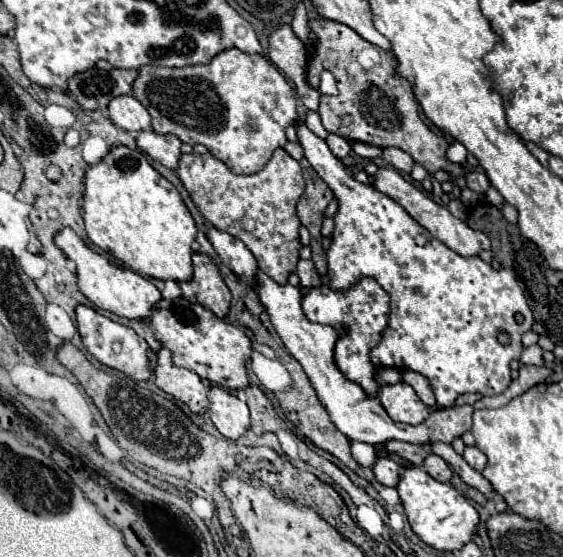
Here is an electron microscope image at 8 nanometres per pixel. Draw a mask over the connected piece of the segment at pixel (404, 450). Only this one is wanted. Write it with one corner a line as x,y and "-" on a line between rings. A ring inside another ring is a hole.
390,440
390,442
386,442
386,448
388,448
388,452
400,454
400,456
406,458
408,462
412,462
414,466
422,466
424,458
430,454
428,448
422,446
422,444
416,446
416,444
408,444
408,442
400,442
400,440

